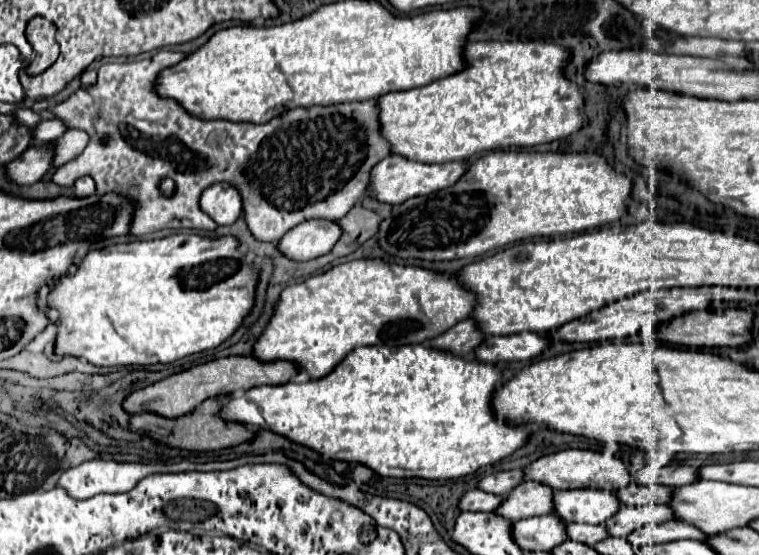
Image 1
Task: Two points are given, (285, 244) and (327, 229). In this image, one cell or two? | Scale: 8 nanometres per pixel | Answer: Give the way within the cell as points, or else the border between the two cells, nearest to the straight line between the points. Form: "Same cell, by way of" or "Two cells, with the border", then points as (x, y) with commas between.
Same cell, by way of (306, 230)

